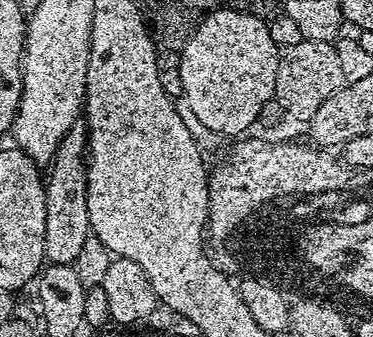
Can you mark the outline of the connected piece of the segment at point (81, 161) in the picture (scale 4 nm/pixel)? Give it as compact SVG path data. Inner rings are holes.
M73 123L58 142L52 163L46 168L46 234L44 258L49 264L75 265L78 249L90 234L86 210L86 182L88 181L88 125Z

